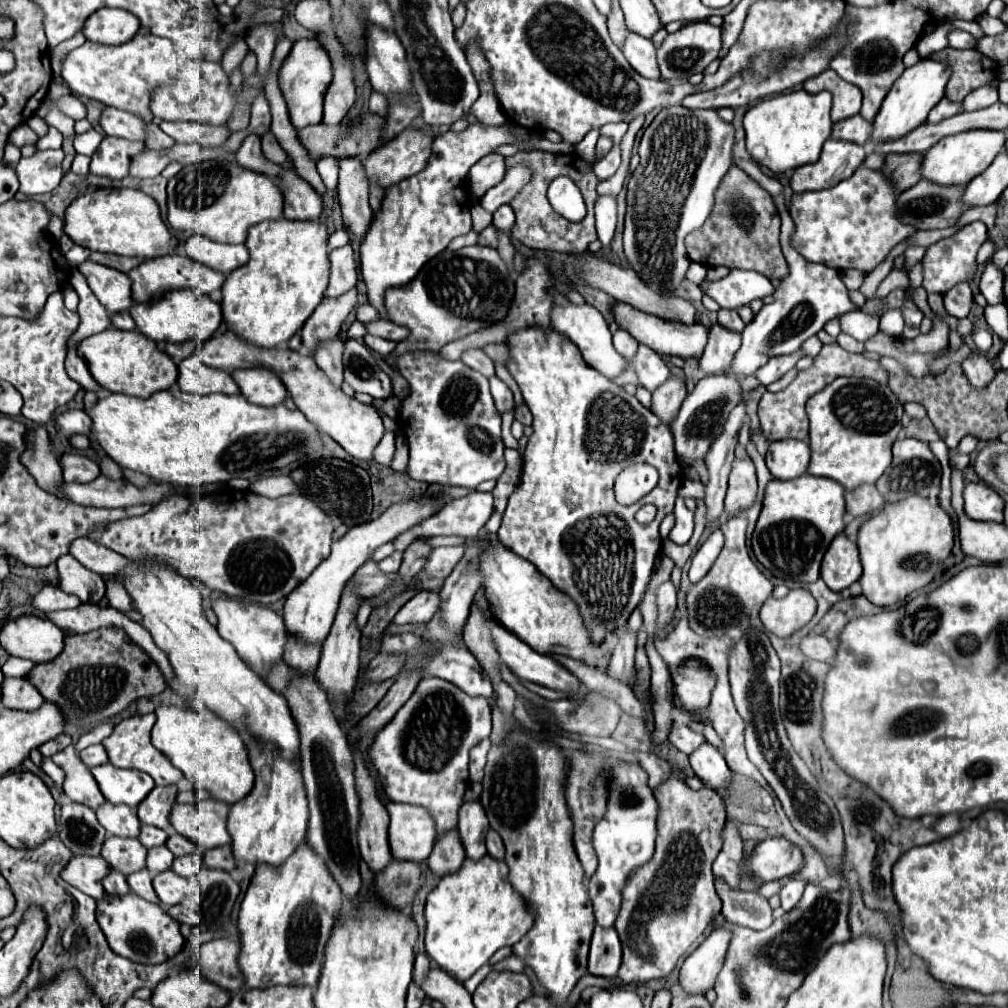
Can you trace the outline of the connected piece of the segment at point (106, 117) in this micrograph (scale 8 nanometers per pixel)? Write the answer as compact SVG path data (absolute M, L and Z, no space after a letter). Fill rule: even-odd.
M106 107L100 115L100 127L106 135L124 137L130 141L144 141L144 121L136 115L130 115L126 111L120 111L116 107Z

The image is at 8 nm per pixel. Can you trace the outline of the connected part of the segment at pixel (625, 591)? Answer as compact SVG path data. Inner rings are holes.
M532 325L510 333L506 345L510 349L506 369L516 379L522 397L532 411L534 433L528 439L520 485L508 499L498 539L504 547L522 559L528 559L554 583L554 587L570 595L578 603L592 639L604 641L606 633L624 625L628 615L640 605L656 555L662 549L658 527L664 515L674 509L678 489L684 481L682 465L674 453L674 439L670 429L650 409L642 407L634 395L626 393L624 387L612 383L602 373L594 371L594 367L586 365L574 343L564 335L558 335L558 331ZM632 463L654 465L660 471L660 481L638 503L620 505L614 499L614 479ZM646 503L658 507L656 519L650 525L638 525L634 513Z

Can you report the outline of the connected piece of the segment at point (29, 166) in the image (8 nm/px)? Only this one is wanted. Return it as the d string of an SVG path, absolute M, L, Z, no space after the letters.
M62 149L36 151L32 157L22 157L16 165L16 173L20 179L20 193L38 195L56 189L62 181L62 169L60 169L62 159L64 159Z

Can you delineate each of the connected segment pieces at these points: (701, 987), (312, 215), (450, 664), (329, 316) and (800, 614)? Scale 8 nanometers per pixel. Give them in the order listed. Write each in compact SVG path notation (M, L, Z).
M718 929L712 931L702 941L702 945L686 957L680 969L680 985L686 993L704 995L708 989L714 987L716 975L724 965L728 943L730 943L730 931Z
M284 169L282 175L282 195L286 195L284 217L286 219L318 219L322 213L322 199L320 195L296 175L294 169Z
M442 647L440 655L434 655L424 667L424 673L446 679L468 695L482 695L490 700L493 694L490 678L482 672L466 647Z
M356 287L354 291L348 291L346 295L340 295L338 299L324 299L310 319L302 325L302 343L310 349L310 355L314 355L314 349L328 339L334 339L336 333L340 333L340 325L350 315L350 311L356 307Z
M792 589L784 599L770 597L760 607L760 621L766 631L776 637L790 637L794 631L802 629L816 613L816 599L808 589Z

